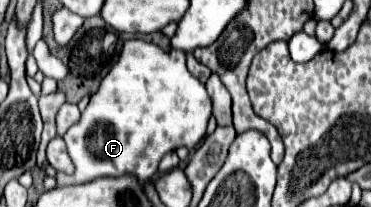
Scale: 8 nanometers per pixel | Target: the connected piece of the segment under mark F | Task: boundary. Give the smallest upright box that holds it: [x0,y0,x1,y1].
[56,40,212,186]

